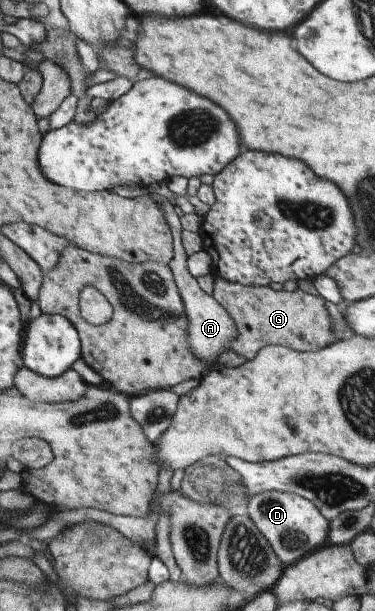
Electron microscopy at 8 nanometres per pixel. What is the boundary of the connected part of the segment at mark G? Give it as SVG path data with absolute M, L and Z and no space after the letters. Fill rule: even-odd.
M212 273L214 280L213 295L232 319L236 336L229 342L227 350L232 350L246 361L257 356L268 345L280 345L295 351L317 351L334 340L330 327L330 317L320 295L312 295L295 289L292 292L273 290L266 286L248 285L227 281Z

